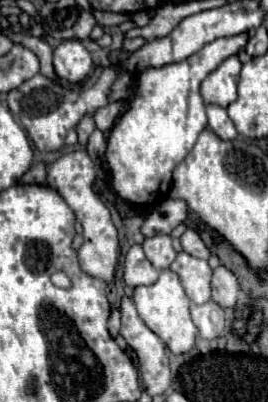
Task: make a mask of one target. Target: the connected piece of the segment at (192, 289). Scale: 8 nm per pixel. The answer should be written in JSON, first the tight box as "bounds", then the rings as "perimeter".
{"bounds":[171,253,211,303],"perimeter":[[[179,253],[171,263],[171,271],[175,271],[185,287],[185,293],[193,303],[207,303],[211,299],[211,267],[205,259],[191,257],[187,253]]]}

